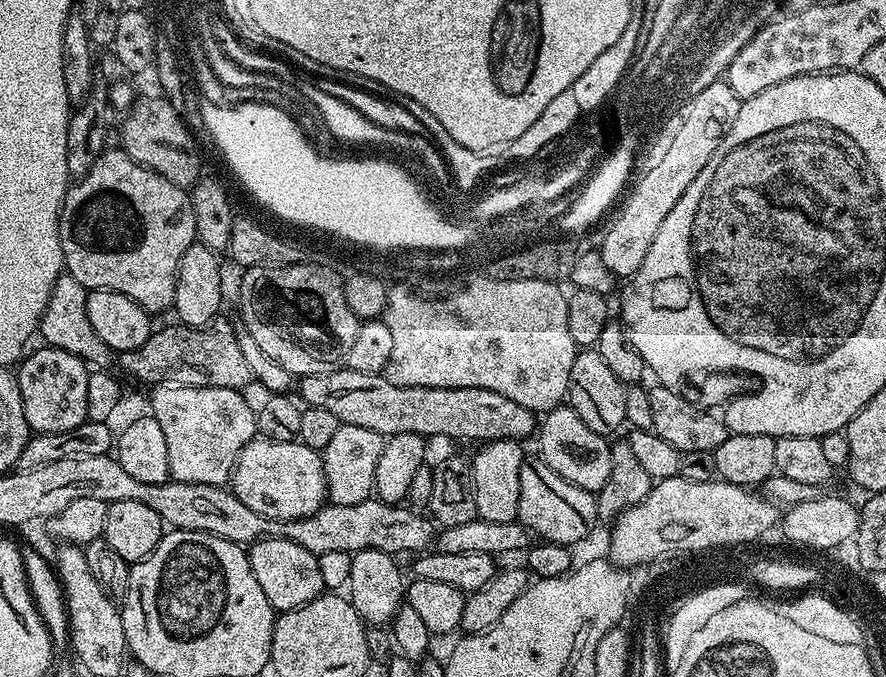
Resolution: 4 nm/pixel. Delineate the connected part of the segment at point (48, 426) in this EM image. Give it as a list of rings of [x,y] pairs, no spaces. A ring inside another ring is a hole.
[[[53,346],[43,347],[37,352],[30,353],[28,357],[25,355],[23,357],[24,365],[18,368],[18,379],[28,426],[33,433],[69,431],[71,428],[78,427],[88,416],[88,373],[90,368],[84,357],[75,352]]]

